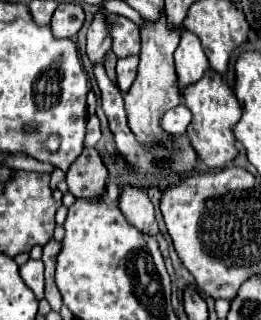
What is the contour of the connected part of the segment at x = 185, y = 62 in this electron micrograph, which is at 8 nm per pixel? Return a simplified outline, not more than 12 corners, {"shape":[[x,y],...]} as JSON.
{"shape":[[182,30],[174,52],[180,90],[208,70],[196,34]]}

